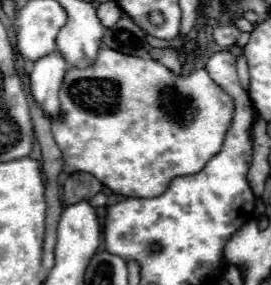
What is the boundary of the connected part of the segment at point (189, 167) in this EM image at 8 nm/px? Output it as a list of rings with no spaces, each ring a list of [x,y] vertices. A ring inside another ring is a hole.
[[[103,48],[99,50],[97,60],[89,66],[89,68],[69,68],[59,92],[59,100],[61,100],[61,116],[57,120],[51,122],[51,132],[53,138],[59,146],[59,150],[63,152],[63,170],[67,174],[73,172],[89,172],[93,174],[101,184],[105,184],[109,190],[123,194],[123,196],[137,196],[137,198],[149,198],[149,196],[159,196],[161,192],[165,192],[165,188],[169,186],[169,180],[173,180],[173,176],[189,176],[189,174],[197,174],[219,150],[221,144],[225,140],[225,134],[231,126],[233,120],[233,98],[221,88],[217,86],[209,74],[205,72],[205,68],[201,70],[193,70],[191,74],[173,74],[169,68],[165,68],[163,64],[151,60],[151,58],[139,58],[139,56],[131,56],[131,54],[123,54],[111,48]]]

